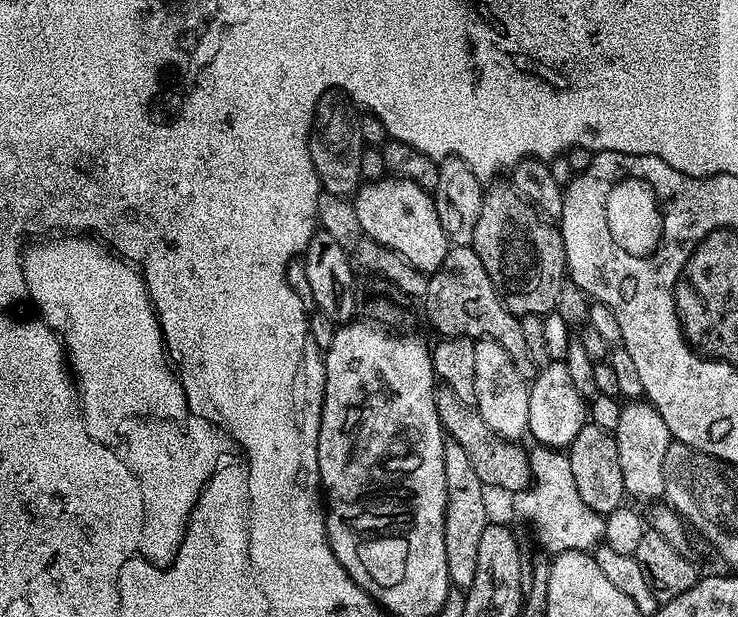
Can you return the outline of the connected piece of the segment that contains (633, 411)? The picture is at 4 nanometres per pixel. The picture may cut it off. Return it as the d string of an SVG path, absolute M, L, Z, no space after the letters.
M628 402L621 407L621 418L614 431L616 445L618 446L618 466L622 466L622 482L625 493L636 500L659 501L664 494L664 463L666 450L672 445L673 438L666 422L662 422L662 414L647 402Z

